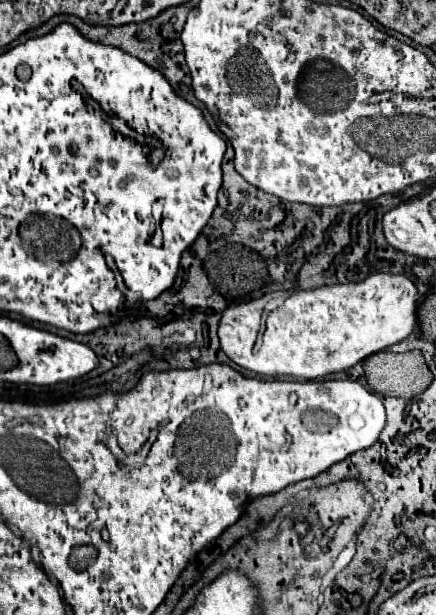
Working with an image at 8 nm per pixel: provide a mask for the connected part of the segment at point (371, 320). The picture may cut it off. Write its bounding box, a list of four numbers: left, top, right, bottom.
[218,272,418,380]

